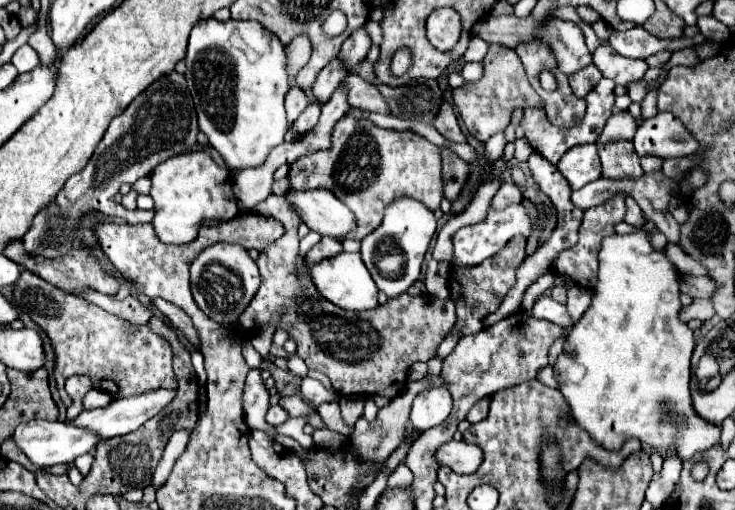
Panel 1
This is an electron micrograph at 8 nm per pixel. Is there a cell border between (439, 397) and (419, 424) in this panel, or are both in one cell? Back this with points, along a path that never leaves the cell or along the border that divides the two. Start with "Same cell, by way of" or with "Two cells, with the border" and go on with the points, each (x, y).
Same cell, by way of (432, 411)

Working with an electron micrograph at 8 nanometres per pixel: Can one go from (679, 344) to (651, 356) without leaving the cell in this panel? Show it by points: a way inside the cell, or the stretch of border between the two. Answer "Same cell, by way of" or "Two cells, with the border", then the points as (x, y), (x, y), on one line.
Same cell, by way of (666, 357)

